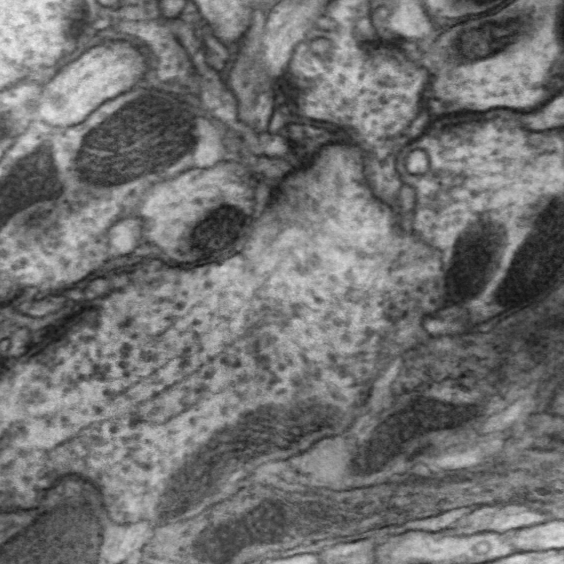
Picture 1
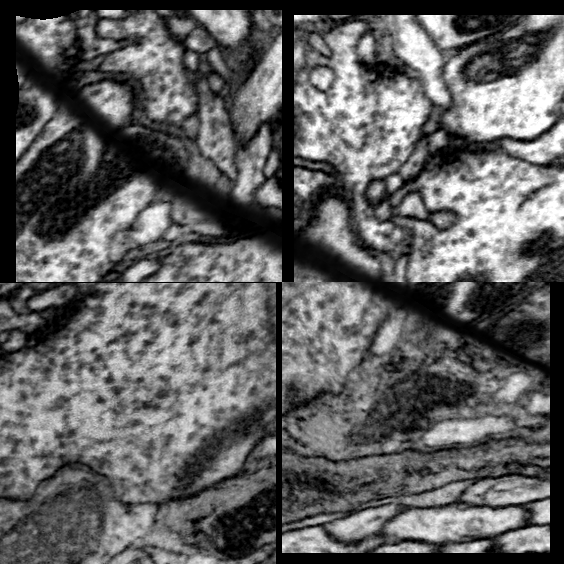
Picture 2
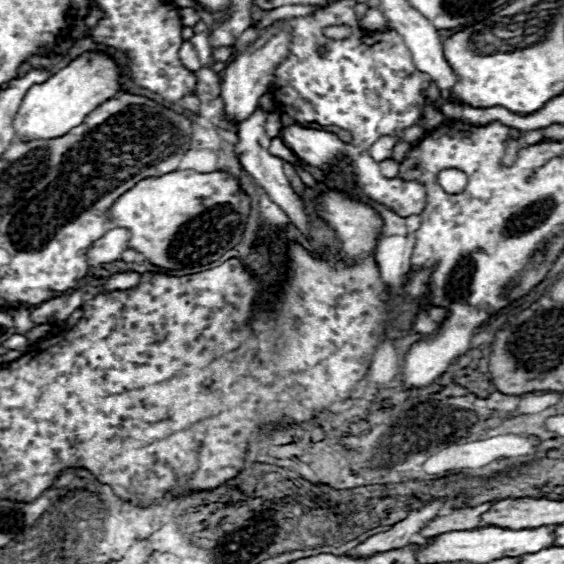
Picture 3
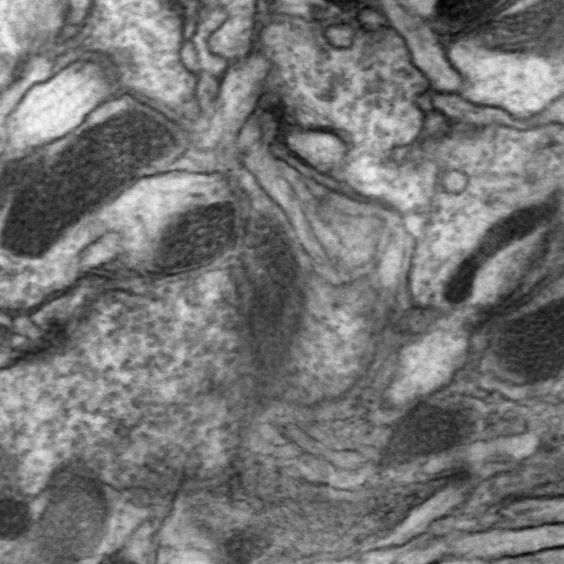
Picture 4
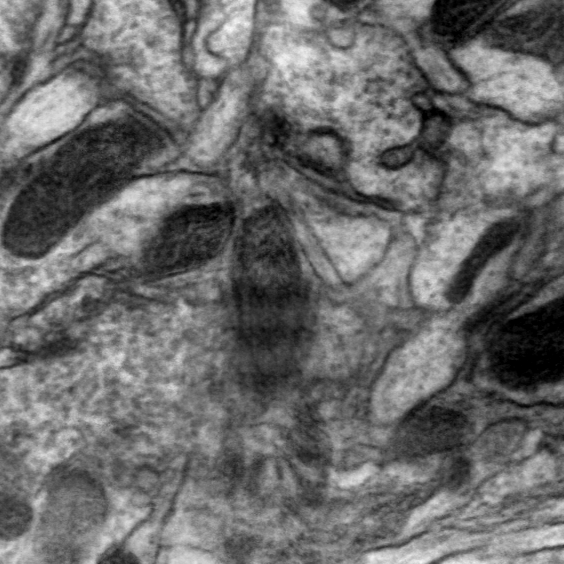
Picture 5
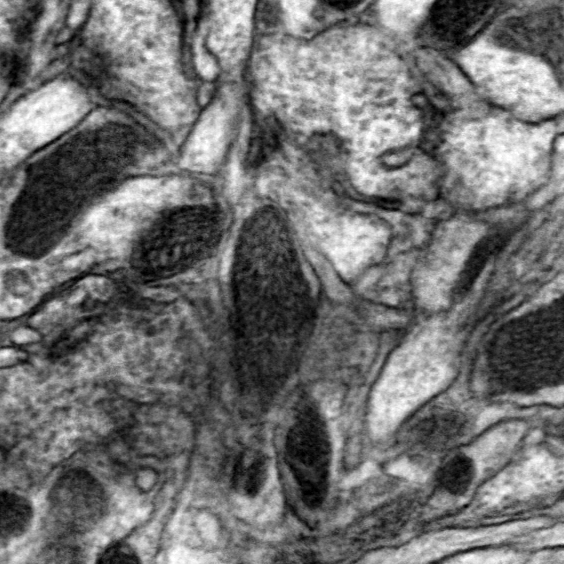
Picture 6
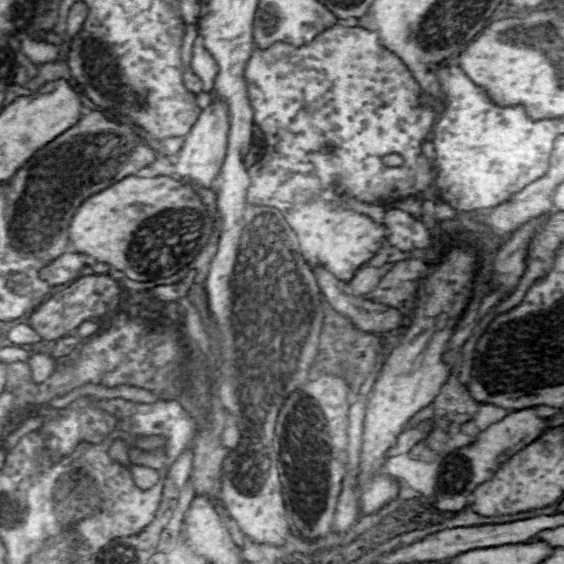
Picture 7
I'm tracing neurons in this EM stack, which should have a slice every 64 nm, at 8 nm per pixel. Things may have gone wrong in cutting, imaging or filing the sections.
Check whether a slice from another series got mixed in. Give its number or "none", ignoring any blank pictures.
none

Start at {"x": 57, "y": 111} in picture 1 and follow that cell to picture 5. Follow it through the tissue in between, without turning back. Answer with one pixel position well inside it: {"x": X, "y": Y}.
{"x": 48, "y": 111}

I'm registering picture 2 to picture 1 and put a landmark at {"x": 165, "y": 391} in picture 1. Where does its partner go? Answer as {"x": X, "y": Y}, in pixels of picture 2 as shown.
{"x": 171, "y": 372}

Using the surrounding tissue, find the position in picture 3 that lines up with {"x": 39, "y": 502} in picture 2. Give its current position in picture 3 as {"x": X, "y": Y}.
{"x": 40, "y": 510}

